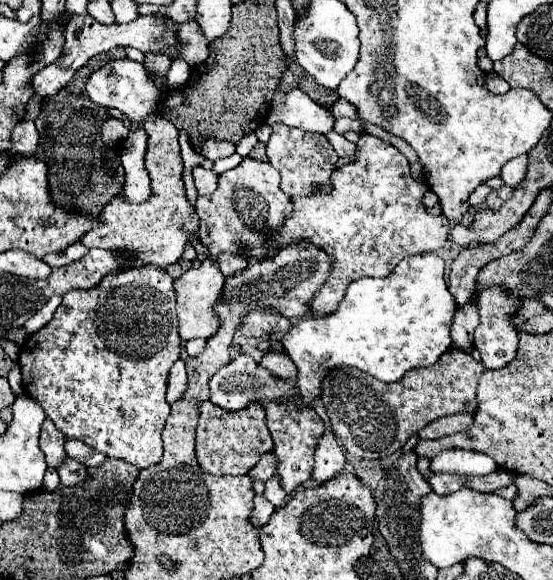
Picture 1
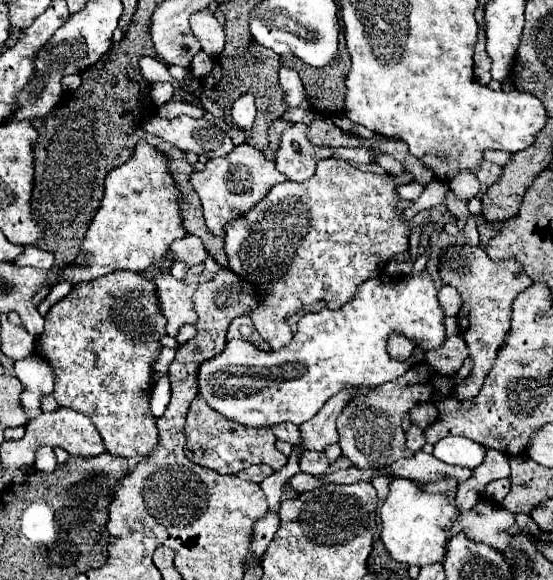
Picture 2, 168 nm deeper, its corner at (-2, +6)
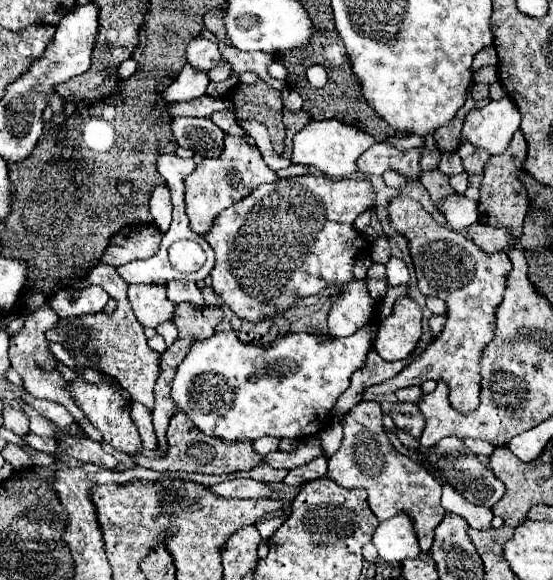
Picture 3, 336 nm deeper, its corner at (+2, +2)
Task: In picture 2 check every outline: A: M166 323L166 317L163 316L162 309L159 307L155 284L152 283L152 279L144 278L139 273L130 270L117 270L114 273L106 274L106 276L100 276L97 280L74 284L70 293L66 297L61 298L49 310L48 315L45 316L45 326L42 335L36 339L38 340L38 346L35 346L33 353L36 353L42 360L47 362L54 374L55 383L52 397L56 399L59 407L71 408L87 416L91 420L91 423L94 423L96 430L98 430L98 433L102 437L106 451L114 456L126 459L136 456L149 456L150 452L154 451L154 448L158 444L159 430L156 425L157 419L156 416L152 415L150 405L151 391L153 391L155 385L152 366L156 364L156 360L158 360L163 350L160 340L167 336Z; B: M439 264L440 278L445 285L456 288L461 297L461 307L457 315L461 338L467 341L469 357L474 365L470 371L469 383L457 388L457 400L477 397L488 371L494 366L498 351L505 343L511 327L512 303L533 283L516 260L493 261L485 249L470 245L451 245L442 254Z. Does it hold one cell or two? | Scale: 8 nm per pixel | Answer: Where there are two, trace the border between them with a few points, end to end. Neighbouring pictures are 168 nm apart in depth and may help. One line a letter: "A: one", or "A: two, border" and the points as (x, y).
A: one
B: one

